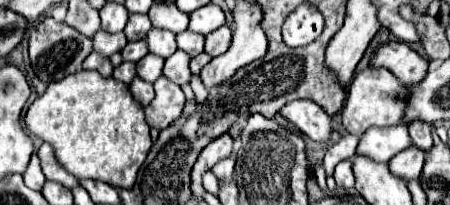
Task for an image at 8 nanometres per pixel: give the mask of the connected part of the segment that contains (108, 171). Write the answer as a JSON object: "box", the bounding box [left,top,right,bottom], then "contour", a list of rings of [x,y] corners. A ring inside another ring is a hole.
{"box":[24,71,152,189],"contour":[[[78,71],[76,75],[68,75],[62,81],[50,83],[46,93],[28,107],[24,123],[32,135],[52,145],[58,163],[62,163],[70,175],[76,179],[104,181],[116,189],[130,189],[136,183],[138,169],[152,147],[150,127],[144,119],[144,109],[140,103],[134,101],[124,83],[112,77],[104,79],[98,71]]]}

